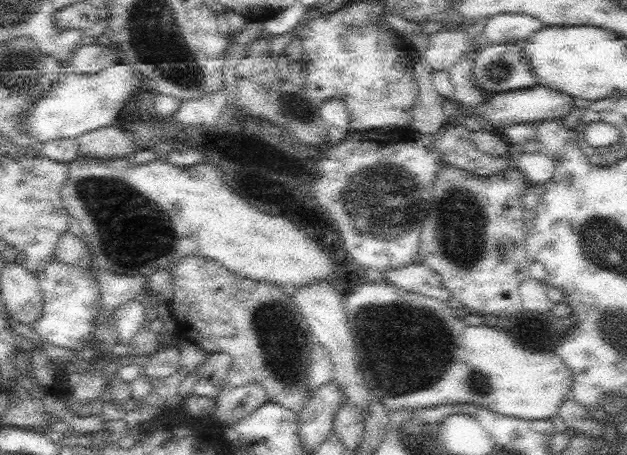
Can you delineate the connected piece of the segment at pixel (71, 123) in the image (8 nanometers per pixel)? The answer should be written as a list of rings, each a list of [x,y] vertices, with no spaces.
[[[125,63],[113,65],[89,77],[75,75],[73,71],[65,69],[65,73],[61,73],[61,77],[49,87],[49,91],[41,99],[37,99],[27,111],[19,115],[17,123],[29,139],[37,141],[39,147],[45,141],[77,139],[79,135],[87,135],[89,131],[111,127],[115,123],[119,109],[123,109],[131,93],[137,91],[141,79],[143,75]]]

